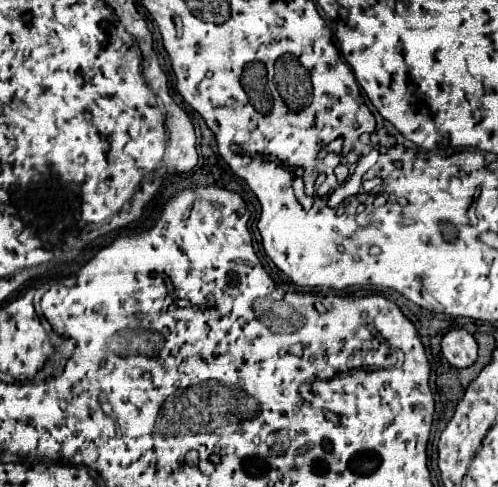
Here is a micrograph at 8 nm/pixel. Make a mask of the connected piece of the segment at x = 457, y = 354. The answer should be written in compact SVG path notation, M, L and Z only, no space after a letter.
M454 328L442 338L442 354L454 368L468 368L476 362L478 344L464 328Z

